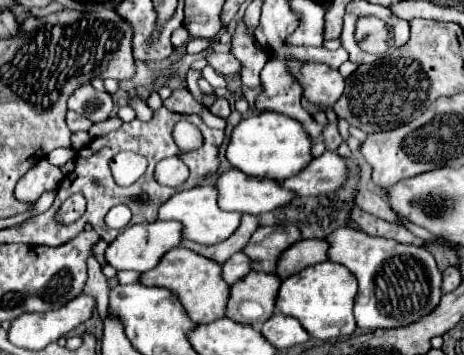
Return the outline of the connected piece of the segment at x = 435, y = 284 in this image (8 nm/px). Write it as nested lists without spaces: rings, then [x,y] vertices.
[[[339,228],[333,234],[327,236],[329,248],[329,260],[339,262],[347,266],[359,282],[359,292],[355,296],[355,320],[357,328],[363,332],[379,330],[379,328],[399,328],[409,326],[411,322],[417,322],[419,318],[427,316],[441,300],[441,270],[437,268],[437,262],[431,252],[427,252],[423,246],[413,244],[401,244],[397,240],[369,236],[361,230],[353,228]]]

